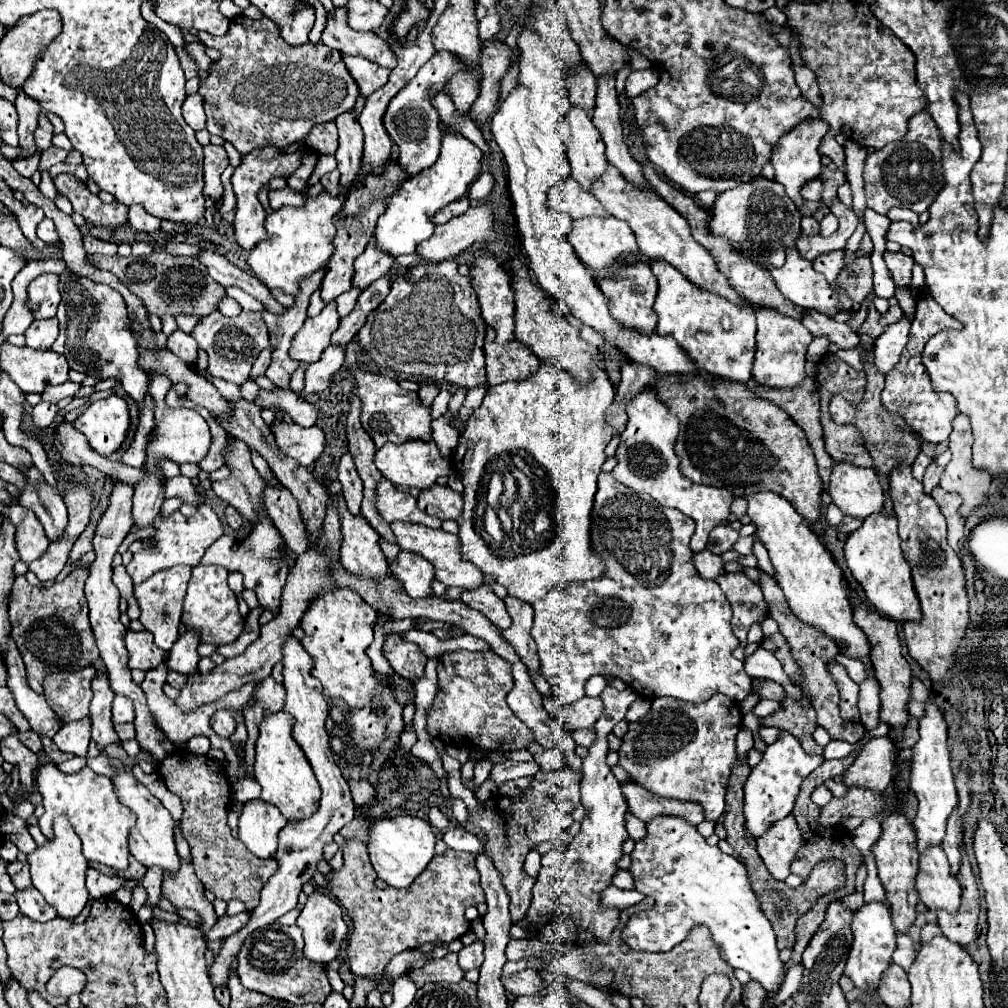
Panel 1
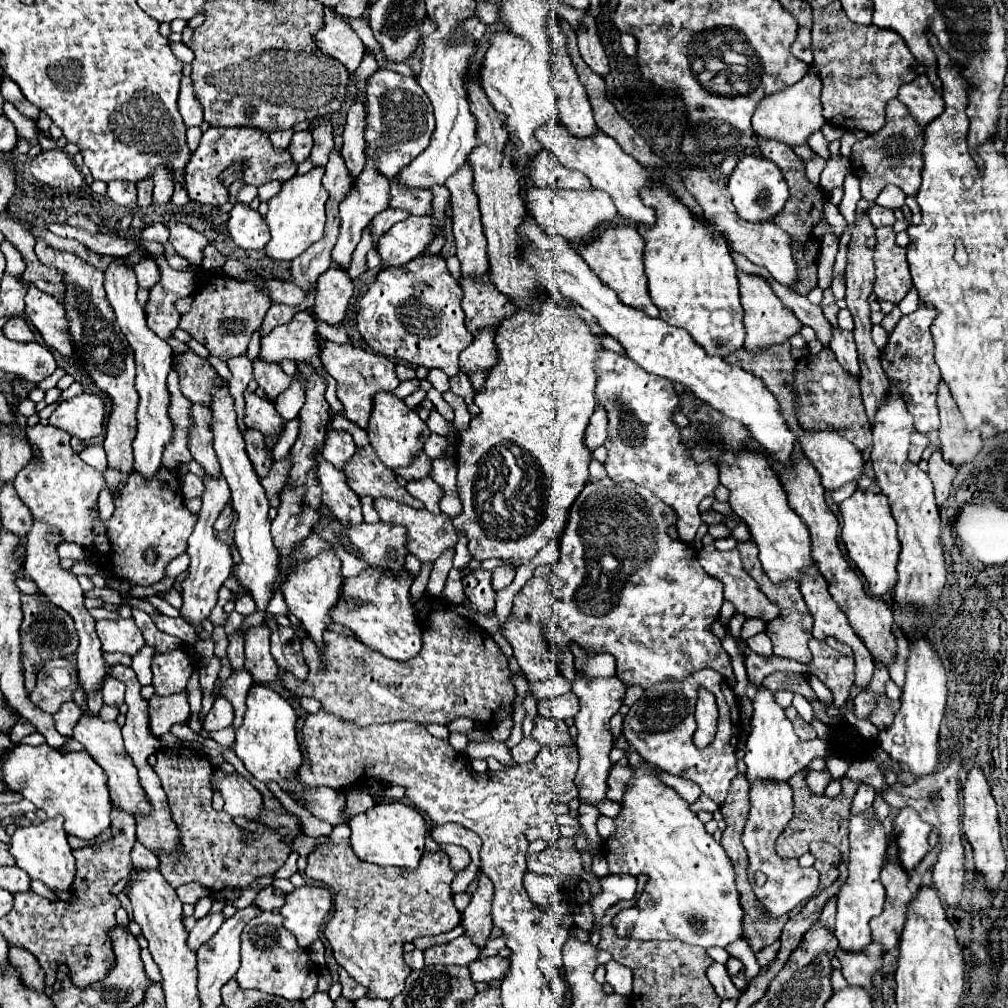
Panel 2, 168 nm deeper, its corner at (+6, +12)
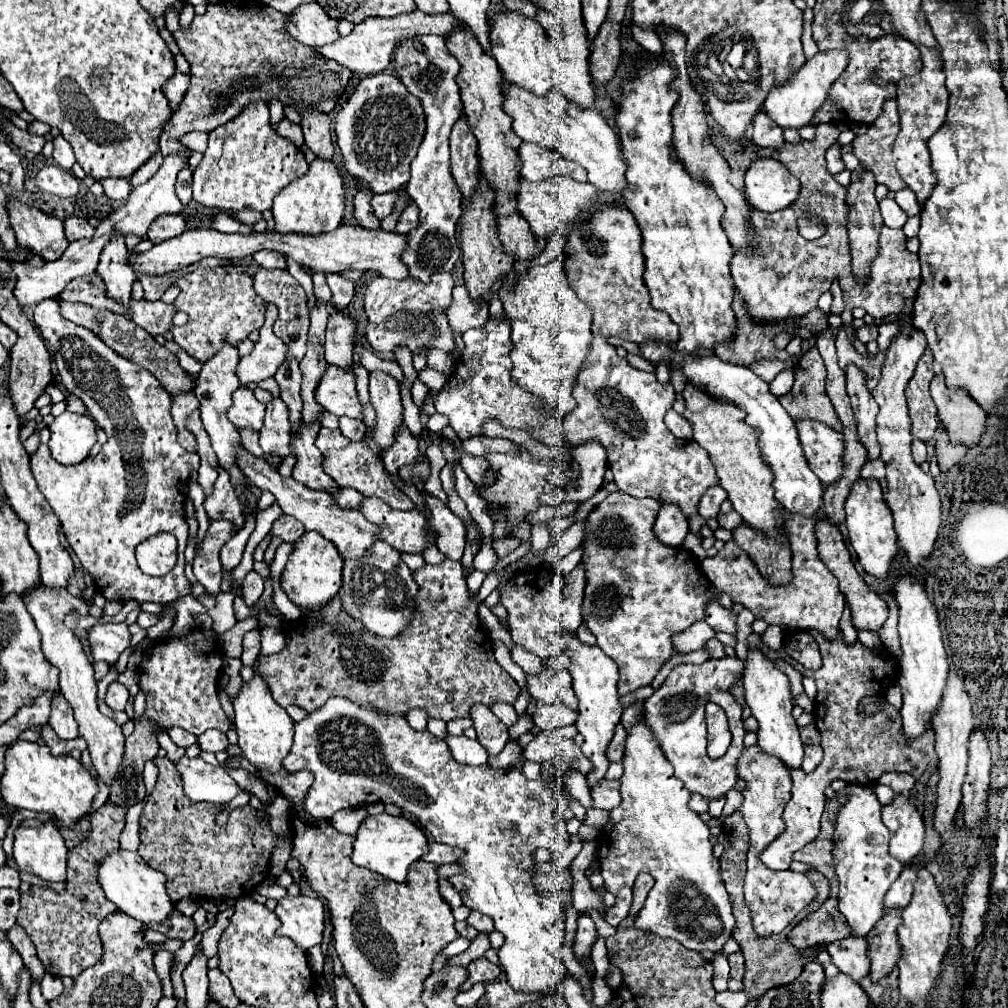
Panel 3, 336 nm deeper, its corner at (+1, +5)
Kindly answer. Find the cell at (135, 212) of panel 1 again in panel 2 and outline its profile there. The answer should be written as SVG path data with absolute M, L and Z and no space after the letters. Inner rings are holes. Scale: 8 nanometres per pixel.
M116 179L116 181L110 181L108 183L108 189L106 189L106 195L118 203L118 205L124 205L124 207L136 207L136 187L134 183L126 183L122 179Z

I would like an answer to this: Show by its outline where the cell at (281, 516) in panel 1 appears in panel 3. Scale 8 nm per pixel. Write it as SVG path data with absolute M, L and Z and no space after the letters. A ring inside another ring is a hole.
M239 430L239 434L241 434L243 448L247 448L253 456L263 456L263 450L259 446L259 432L255 432L255 430Z

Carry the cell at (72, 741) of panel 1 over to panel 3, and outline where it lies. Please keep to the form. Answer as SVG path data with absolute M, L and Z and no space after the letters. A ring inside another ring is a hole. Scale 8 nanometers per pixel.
M59 696L53 702L53 706L51 706L49 726L53 726L53 730L57 732L57 736L61 740L73 740L73 738L77 738L77 722L73 718L71 706L67 704L67 700L63 696Z

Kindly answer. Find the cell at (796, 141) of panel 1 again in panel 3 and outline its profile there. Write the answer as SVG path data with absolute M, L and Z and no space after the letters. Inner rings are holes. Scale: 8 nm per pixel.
M845 50L817 52L811 60L807 60L807 62L803 64L803 68L799 70L799 74L797 74L791 82L787 82L787 84L783 84L783 86L771 90L771 94L767 96L767 100L765 100L765 104L763 104L765 114L767 114L767 116L769 116L781 130L787 130L787 128L801 130L801 128L805 128L805 126L811 126L811 122L813 122L813 118L815 118L815 112L817 112L817 110L823 106L823 102L827 100L831 84L835 82L835 78L839 78L839 74L843 72L845 66L847 66L847 52L845 52Z

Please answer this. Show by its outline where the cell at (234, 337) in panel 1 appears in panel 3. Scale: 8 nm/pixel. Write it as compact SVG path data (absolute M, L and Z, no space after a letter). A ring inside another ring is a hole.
M239 266L195 270L189 276L175 280L175 284L181 288L181 294L173 304L177 310L187 312L189 320L185 326L173 326L171 332L175 342L199 362L207 362L223 348L223 344L237 346L265 322L267 302L255 294L253 278Z

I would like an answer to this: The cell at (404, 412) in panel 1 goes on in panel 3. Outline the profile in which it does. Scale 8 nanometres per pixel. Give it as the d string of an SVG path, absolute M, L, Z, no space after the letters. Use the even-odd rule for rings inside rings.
M329 366L317 388L317 402L335 416L351 416L363 420L363 406L359 402L355 384L355 368L343 370L339 366Z

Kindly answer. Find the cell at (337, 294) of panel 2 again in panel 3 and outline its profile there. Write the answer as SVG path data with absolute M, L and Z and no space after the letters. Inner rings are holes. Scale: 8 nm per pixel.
M331 310L327 324L327 342L325 342L325 360L339 368L349 368L353 364L353 336L355 322L345 310Z

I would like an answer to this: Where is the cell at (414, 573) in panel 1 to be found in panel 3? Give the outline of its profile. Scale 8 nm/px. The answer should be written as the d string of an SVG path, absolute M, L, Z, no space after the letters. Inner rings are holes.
M243 450L243 454L239 454L239 458L241 458L239 466L243 466L243 472L247 474L247 478L251 478L251 482L257 488L273 492L283 514L297 518L305 526L305 532L319 532L323 538L331 540L345 560L357 560L357 558L365 558L371 554L371 546L375 540L379 540L377 536L383 530L381 526L375 526L369 520L365 520L365 516L359 514L359 510L339 508L331 500L329 494L307 490L307 486L295 482L293 478L283 478L277 470L273 470L267 464L265 458L255 458L253 454L247 454L247 450Z

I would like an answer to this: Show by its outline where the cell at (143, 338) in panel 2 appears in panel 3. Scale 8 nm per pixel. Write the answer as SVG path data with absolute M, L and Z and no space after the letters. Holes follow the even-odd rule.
M123 236L111 238L111 242L105 246L97 266L97 274L101 274L107 286L107 296L119 302L123 308L129 308L131 288L137 274L129 264L129 250L123 242Z

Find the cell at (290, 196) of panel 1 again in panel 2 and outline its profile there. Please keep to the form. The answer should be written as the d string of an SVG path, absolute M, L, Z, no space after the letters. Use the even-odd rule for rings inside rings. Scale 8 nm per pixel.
M210 127L192 153L190 163L186 165L186 191L192 201L206 205L224 205L228 203L228 189L222 183L220 175L236 165L236 159L244 159L242 181L246 185L260 187L268 181L288 181L296 175L296 163L288 149L274 149L266 131L258 131L254 127Z

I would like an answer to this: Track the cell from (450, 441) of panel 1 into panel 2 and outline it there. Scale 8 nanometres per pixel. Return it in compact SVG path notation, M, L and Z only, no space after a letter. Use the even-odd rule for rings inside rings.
M430 369L428 371L428 381L436 387L436 389L440 389L440 391L446 391L446 389L450 389L450 379L446 377L446 373L444 371L438 371L438 369Z

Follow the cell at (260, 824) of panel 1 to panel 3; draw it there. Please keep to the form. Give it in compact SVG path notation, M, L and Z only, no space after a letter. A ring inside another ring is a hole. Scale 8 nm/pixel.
M183 756L179 762L179 772L183 774L183 786L187 798L195 802L213 802L213 804L227 804L243 788L225 772L223 764L211 766L205 760Z

